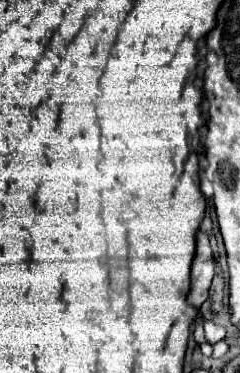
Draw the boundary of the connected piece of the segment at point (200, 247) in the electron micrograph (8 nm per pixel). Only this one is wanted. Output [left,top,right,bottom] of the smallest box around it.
[188,233,214,307]

